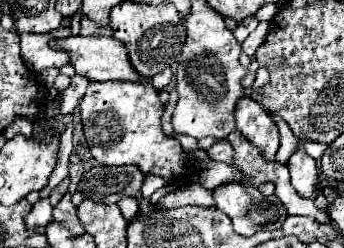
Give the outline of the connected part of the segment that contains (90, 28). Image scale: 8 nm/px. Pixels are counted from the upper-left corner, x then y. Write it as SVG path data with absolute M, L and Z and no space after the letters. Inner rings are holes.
M83 17L81 19L81 31L79 31L79 35L105 35L105 37L111 37L113 31L109 27L97 27L91 19Z

